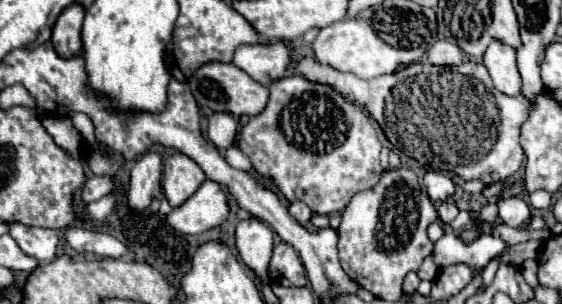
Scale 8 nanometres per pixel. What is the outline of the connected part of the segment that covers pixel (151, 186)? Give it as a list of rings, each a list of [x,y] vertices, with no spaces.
[[[145,152],[139,156],[131,170],[131,190],[127,194],[131,208],[145,210],[153,198],[161,196],[161,170],[163,164],[159,152]]]

